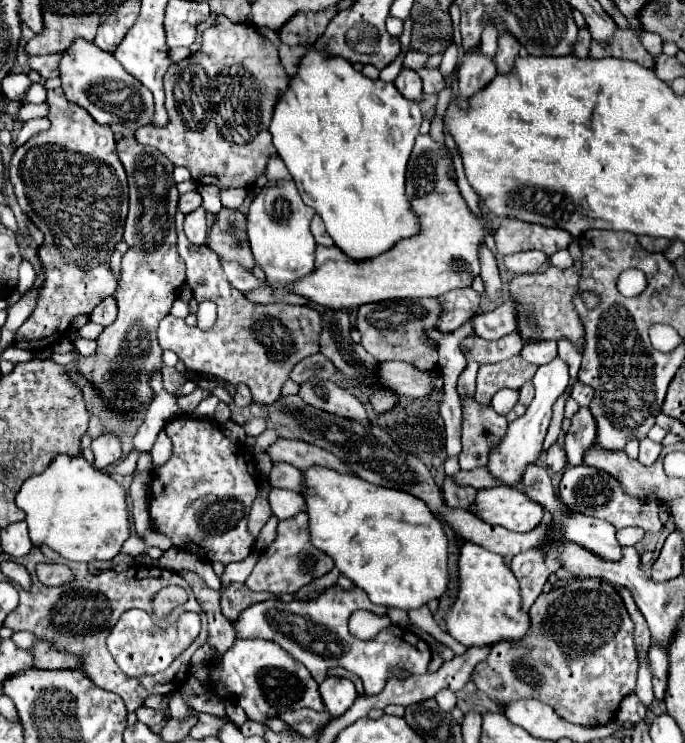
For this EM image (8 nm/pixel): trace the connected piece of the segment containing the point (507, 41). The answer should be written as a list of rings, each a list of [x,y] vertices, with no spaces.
[[[503,32],[499,36],[499,48],[497,48],[497,54],[495,54],[495,66],[497,66],[497,72],[499,74],[507,74],[511,72],[511,68],[515,66],[515,58],[519,54],[519,42],[515,42],[511,38],[511,34]]]

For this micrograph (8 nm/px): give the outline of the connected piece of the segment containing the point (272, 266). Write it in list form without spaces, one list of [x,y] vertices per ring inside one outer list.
[[[279,182],[275,186],[265,186],[261,194],[251,202],[247,214],[247,238],[253,258],[265,272],[273,292],[281,290],[295,294],[295,282],[315,270],[315,240],[309,230],[313,216],[315,210],[303,204],[295,182]]]

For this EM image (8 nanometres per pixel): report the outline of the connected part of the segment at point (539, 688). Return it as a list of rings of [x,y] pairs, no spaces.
[[[597,578],[569,580],[567,584],[557,586],[549,594],[541,594],[535,600],[535,618],[531,620],[527,638],[523,638],[521,642],[495,644],[489,656],[475,666],[471,680],[501,708],[505,708],[513,700],[535,698],[549,704],[563,720],[571,724],[603,726],[615,718],[621,700],[635,690],[639,662],[633,642],[633,630],[635,626],[613,584]]]

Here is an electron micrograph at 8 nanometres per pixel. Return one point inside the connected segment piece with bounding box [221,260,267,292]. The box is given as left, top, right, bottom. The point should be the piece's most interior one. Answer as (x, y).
(242, 279)

